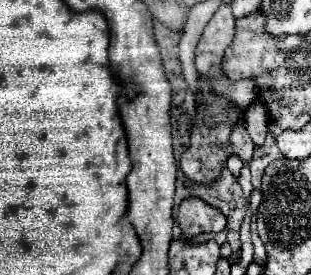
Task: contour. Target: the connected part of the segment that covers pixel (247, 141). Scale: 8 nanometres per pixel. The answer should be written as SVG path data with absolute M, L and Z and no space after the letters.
M245 121L237 123L233 129L231 129L231 149L235 155L239 155L243 159L243 163L249 163L251 161L251 155L253 155L253 141L245 129Z

